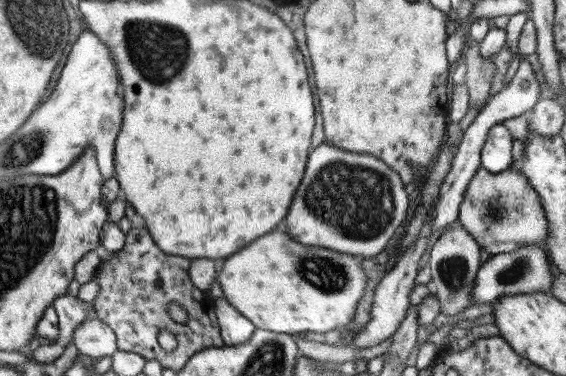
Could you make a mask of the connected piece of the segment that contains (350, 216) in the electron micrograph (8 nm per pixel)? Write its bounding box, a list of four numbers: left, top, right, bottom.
[285,142,407,259]

